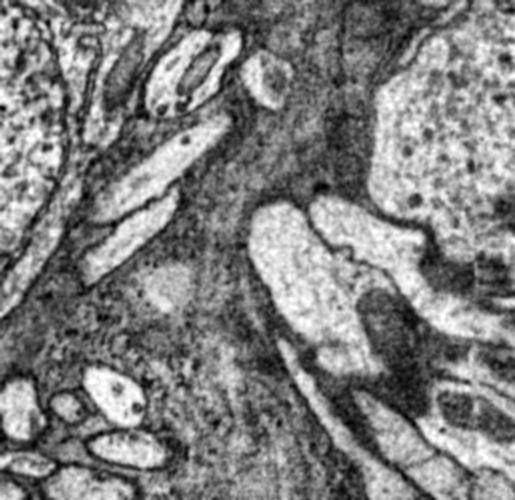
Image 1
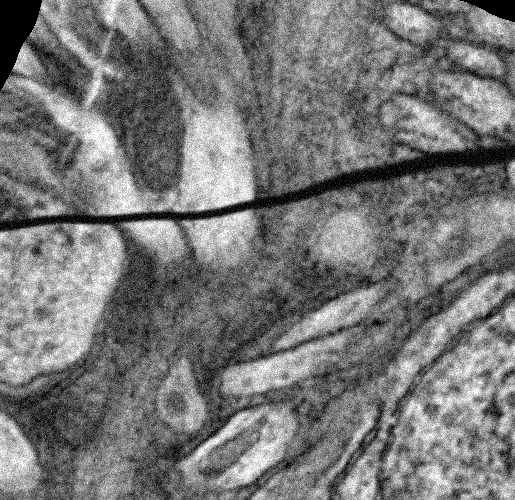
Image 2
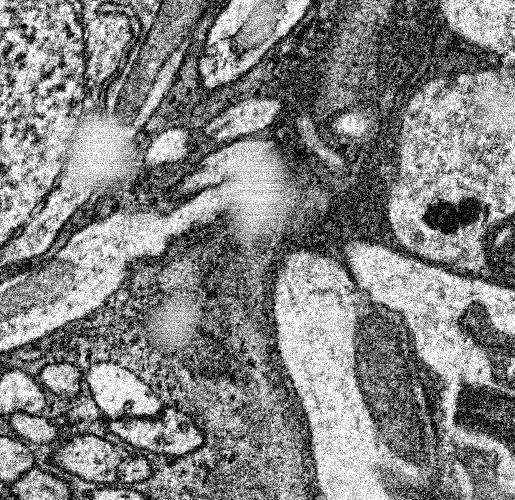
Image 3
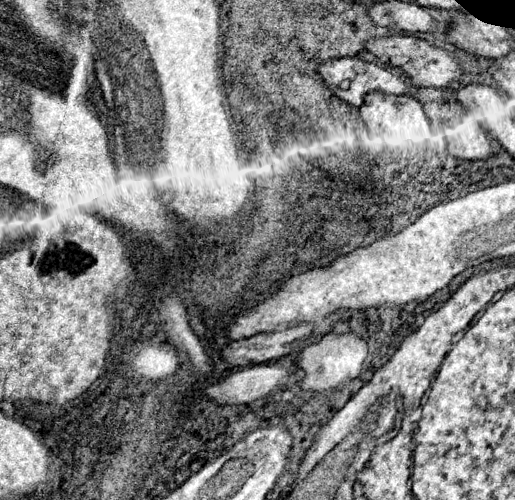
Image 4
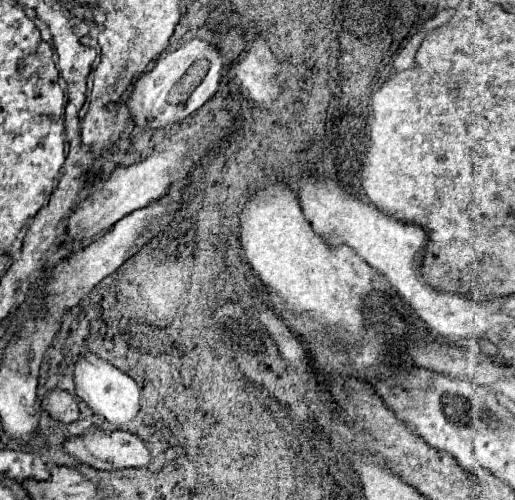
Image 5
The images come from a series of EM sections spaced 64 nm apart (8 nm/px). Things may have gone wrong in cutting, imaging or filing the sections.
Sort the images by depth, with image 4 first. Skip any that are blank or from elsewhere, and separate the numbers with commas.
4, 3, 2, 1, 5

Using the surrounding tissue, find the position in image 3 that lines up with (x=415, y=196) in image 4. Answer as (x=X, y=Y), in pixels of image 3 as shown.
(x=113, y=320)

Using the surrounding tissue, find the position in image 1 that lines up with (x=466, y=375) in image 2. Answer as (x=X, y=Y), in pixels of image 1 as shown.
(x=13, y=204)

